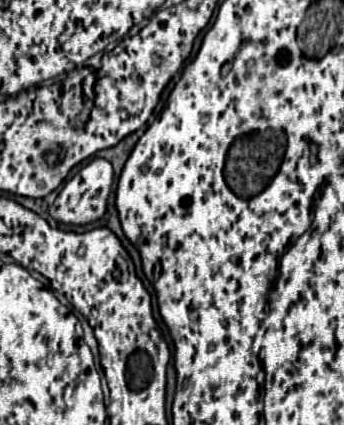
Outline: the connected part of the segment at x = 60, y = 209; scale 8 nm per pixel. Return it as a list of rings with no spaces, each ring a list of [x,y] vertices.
[[[94,159],[86,167],[82,167],[58,193],[56,201],[50,207],[50,215],[66,225],[88,225],[98,221],[106,211],[106,201],[112,191],[114,171],[106,159]]]

